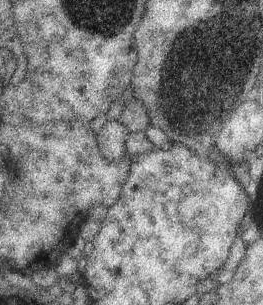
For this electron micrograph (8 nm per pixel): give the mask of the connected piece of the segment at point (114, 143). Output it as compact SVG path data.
M120 120L106 121L97 135L101 153L109 164L117 164L126 157L125 145L129 141L130 130Z

